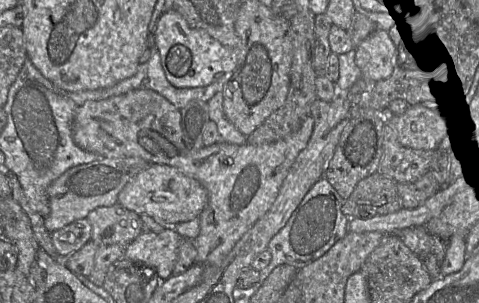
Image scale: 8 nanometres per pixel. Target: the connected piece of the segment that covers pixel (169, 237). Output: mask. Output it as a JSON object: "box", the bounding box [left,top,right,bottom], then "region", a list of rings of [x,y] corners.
{"box":[124,226,182,280],"region":[[[165,226],[159,233],[142,232],[124,251],[127,260],[140,261],[153,269],[160,280],[173,274],[177,258],[177,249],[182,237],[173,227]]]}

